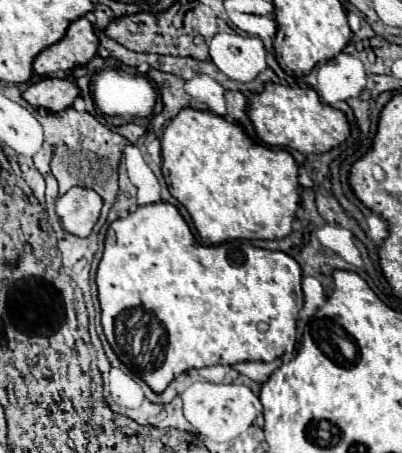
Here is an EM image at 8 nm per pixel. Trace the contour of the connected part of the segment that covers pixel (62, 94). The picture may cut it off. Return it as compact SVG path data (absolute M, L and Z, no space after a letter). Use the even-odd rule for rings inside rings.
M44 77L22 93L22 97L30 105L44 107L48 111L68 109L78 95L80 89L72 79L58 79L58 77Z

